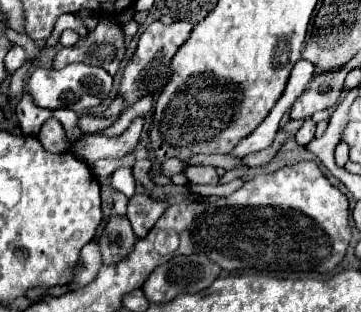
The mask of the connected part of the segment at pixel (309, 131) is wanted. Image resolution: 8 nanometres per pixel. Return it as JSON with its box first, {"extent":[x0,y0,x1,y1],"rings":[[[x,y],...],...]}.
{"extent":[295,119,315,147],"rings":[[[307,119],[307,121],[303,123],[303,127],[297,131],[295,141],[305,147],[313,137],[315,137],[315,121],[313,121],[313,119]]]}

